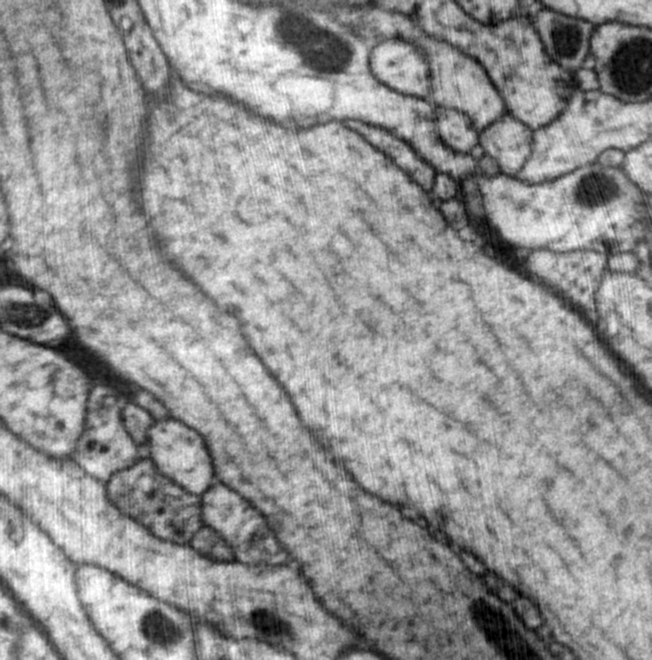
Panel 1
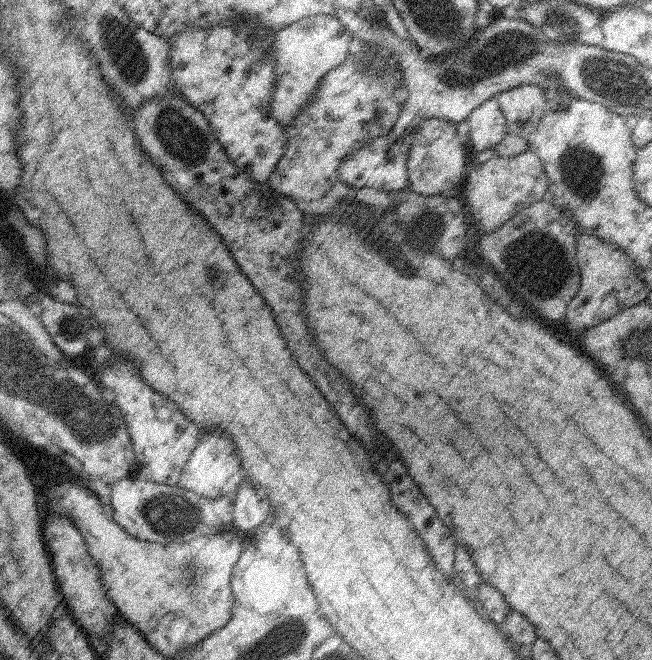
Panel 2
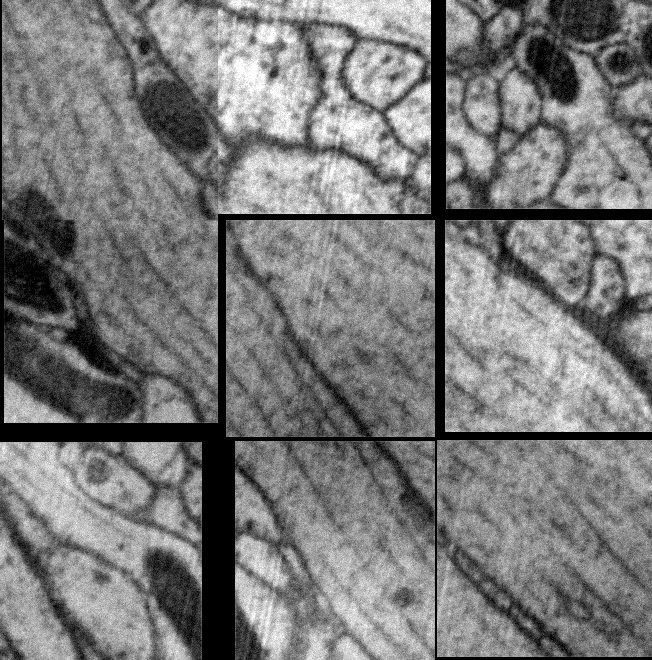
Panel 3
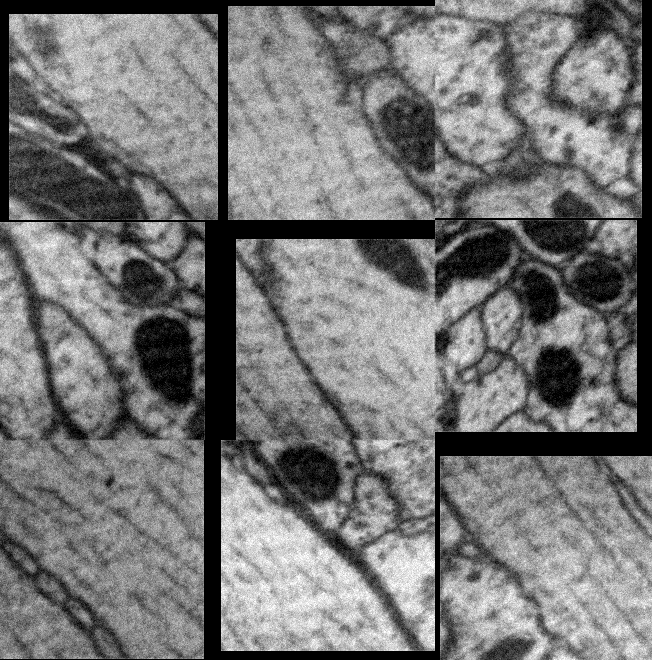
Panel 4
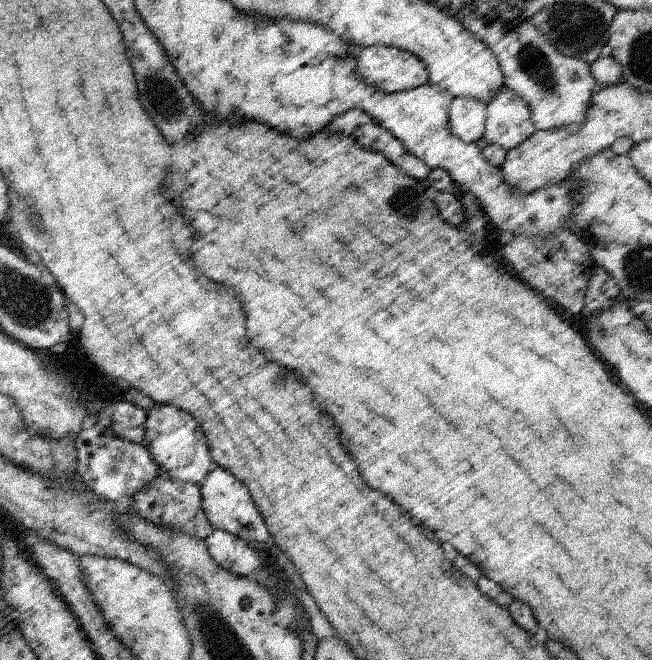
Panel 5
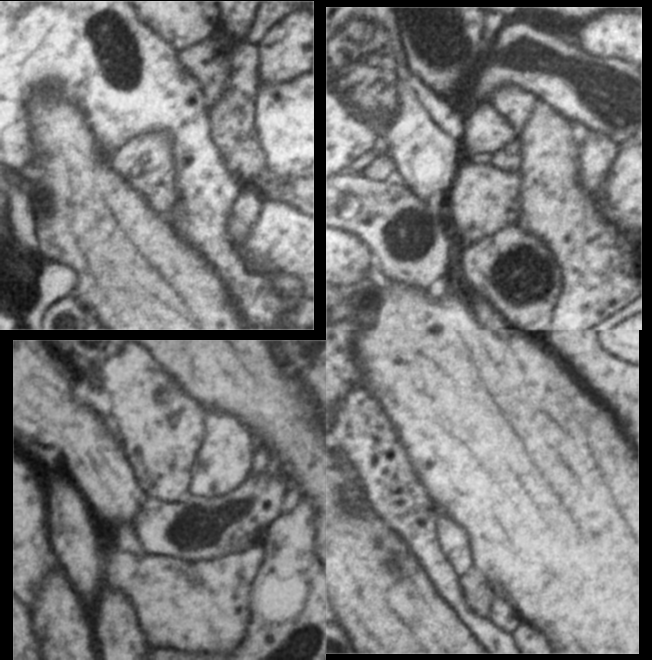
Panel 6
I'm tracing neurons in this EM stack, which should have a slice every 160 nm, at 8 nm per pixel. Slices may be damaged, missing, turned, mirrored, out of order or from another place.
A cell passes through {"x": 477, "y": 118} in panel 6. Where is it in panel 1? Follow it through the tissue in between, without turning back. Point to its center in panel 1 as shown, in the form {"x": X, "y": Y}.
{"x": 455, "y": 130}

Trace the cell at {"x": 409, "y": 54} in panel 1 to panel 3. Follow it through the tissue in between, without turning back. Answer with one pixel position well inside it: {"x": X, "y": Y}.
{"x": 376, "y": 74}

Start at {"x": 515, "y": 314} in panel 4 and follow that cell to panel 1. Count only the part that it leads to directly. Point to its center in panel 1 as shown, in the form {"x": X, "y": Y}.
{"x": 508, "y": 142}

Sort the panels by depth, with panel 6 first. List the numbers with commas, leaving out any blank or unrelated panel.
6, 2, 4, 3, 5, 1

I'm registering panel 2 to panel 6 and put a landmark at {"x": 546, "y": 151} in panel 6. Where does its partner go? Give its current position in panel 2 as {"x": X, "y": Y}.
{"x": 557, "y": 145}

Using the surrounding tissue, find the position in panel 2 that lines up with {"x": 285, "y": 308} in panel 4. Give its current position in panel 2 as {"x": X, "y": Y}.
{"x": 272, "y": 287}

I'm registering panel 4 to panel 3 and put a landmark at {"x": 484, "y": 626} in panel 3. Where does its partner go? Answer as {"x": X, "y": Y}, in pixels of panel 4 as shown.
{"x": 41, "y": 615}

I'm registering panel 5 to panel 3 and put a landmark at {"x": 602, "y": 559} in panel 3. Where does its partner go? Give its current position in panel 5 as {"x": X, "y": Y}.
{"x": 601, "y": 563}

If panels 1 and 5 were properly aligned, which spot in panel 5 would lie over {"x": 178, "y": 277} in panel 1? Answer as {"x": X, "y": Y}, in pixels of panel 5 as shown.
{"x": 174, "y": 271}

